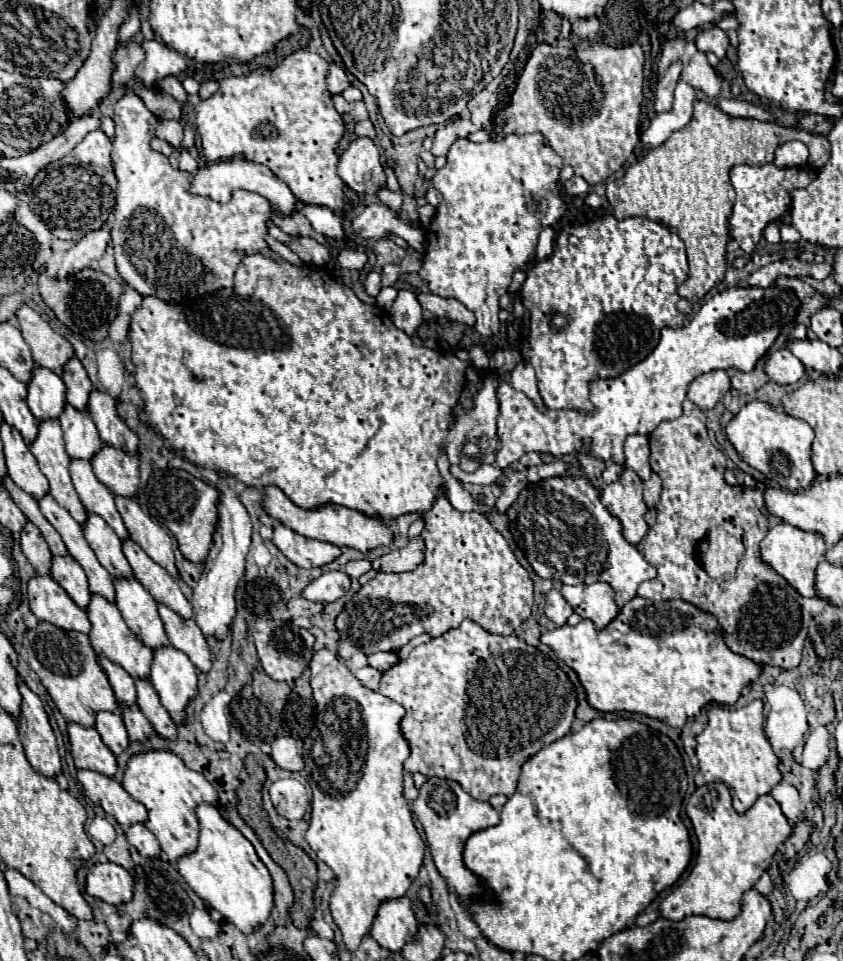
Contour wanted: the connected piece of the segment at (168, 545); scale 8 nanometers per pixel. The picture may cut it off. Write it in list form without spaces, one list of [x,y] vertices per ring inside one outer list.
[[[116,498],[116,508],[130,532],[130,538],[156,562],[160,564],[172,578],[180,580],[180,574],[174,566],[174,552],[172,552],[172,538],[168,532],[162,530],[160,524],[152,522],[150,516],[142,512],[136,500],[130,498]]]

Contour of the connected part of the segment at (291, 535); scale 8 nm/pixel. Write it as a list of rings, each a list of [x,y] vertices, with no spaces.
[[[276,524],[272,542],[288,560],[292,560],[300,568],[324,566],[342,554],[338,546],[300,536],[284,524]]]

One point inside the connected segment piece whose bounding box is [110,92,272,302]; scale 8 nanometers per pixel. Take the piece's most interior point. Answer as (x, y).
(157, 223)

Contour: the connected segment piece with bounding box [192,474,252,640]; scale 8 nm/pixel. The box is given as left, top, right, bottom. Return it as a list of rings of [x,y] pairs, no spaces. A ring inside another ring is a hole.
[[[220,474],[218,482],[218,492],[220,492],[220,518],[218,518],[218,528],[214,534],[214,546],[204,562],[204,572],[202,578],[198,580],[192,596],[192,608],[194,608],[194,620],[202,634],[206,638],[216,638],[224,640],[230,634],[230,624],[236,614],[236,588],[240,578],[244,576],[244,562],[246,562],[246,552],[250,546],[250,534],[252,534],[252,524],[248,518],[248,512],[244,504],[238,500],[236,492],[228,486],[228,478]]]

